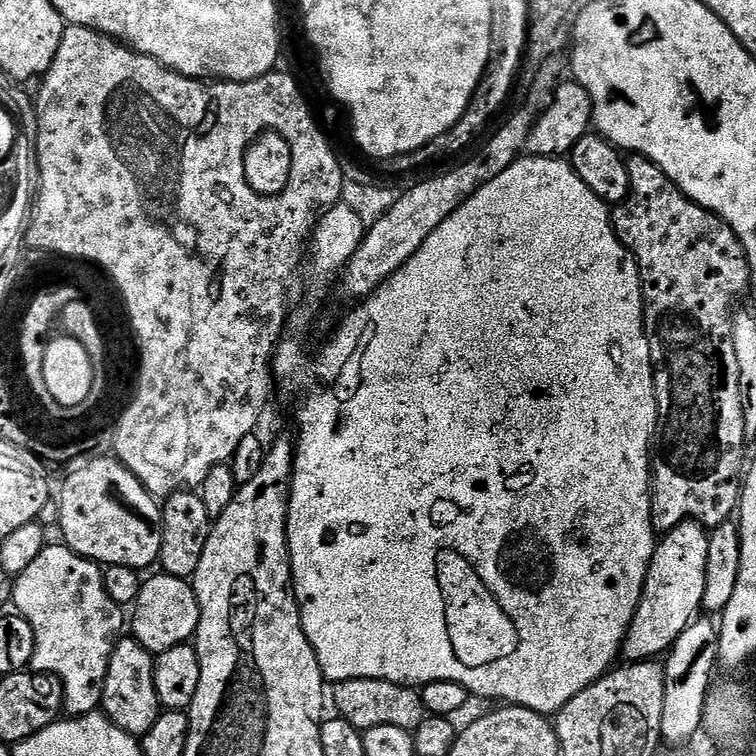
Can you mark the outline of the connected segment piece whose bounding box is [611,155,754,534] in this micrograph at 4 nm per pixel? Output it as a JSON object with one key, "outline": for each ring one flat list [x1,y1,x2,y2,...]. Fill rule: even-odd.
{"outline":[[633,155,631,159,627,161,628,166,628,177,630,178,630,182,632,183,632,191,628,193,628,197,624,199,623,204,615,205,614,211,611,213,612,217,612,227,616,230,616,236,621,240,624,244,624,247,631,252,632,257,636,260,636,265,640,268,640,283,644,289,644,330,648,334,648,345,650,346,650,350,652,351,652,363,654,365,654,379,656,381,656,403,658,405,658,431,653,433,653,446,650,454,650,491,652,494,652,527,656,529,657,533,663,534,668,532,674,526,678,526,682,522,686,522,687,520,695,520,696,523,704,525,705,529,711,530,713,528,717,528,720,524,729,523,733,519,734,513,738,508,738,501,740,499,741,493,741,485,738,483,738,477,742,472,742,462,740,464,740,451,743,450,746,444,743,432,743,416,742,416,742,408,739,406,739,398,738,398,738,365,737,359,734,354,734,342,732,341,732,326,734,319,734,311,732,312,732,307,736,304,736,299,739,296,744,296,748,292,748,283,751,280,754,280,754,273,750,270,750,266,748,265,748,256,744,253,744,247,742,246,742,242,738,237,734,234,734,230,730,227,729,224,725,222,725,220,721,220,719,216,713,214,713,212,708,212,702,206,698,206,694,203,693,200,688,199,687,196,681,192,680,187,673,182,667,174,661,170,656,164,652,164,645,158,645,156,637,156]]}

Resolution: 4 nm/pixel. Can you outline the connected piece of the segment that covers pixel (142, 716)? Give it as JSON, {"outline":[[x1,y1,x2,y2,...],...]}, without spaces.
{"outline":[[121,638,116,641,110,666,106,670,102,712,122,730,137,738,149,732,162,713,158,690,154,686,155,669,156,661,153,653,146,651,135,638]]}

